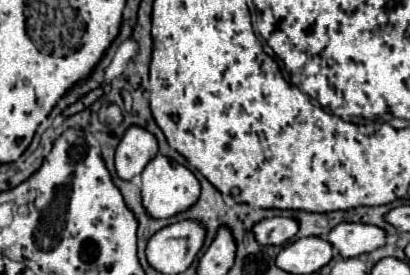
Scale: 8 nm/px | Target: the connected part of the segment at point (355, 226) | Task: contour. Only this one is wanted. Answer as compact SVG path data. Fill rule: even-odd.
M339 223L329 233L329 243L343 257L357 257L383 247L387 243L387 231L367 223Z

